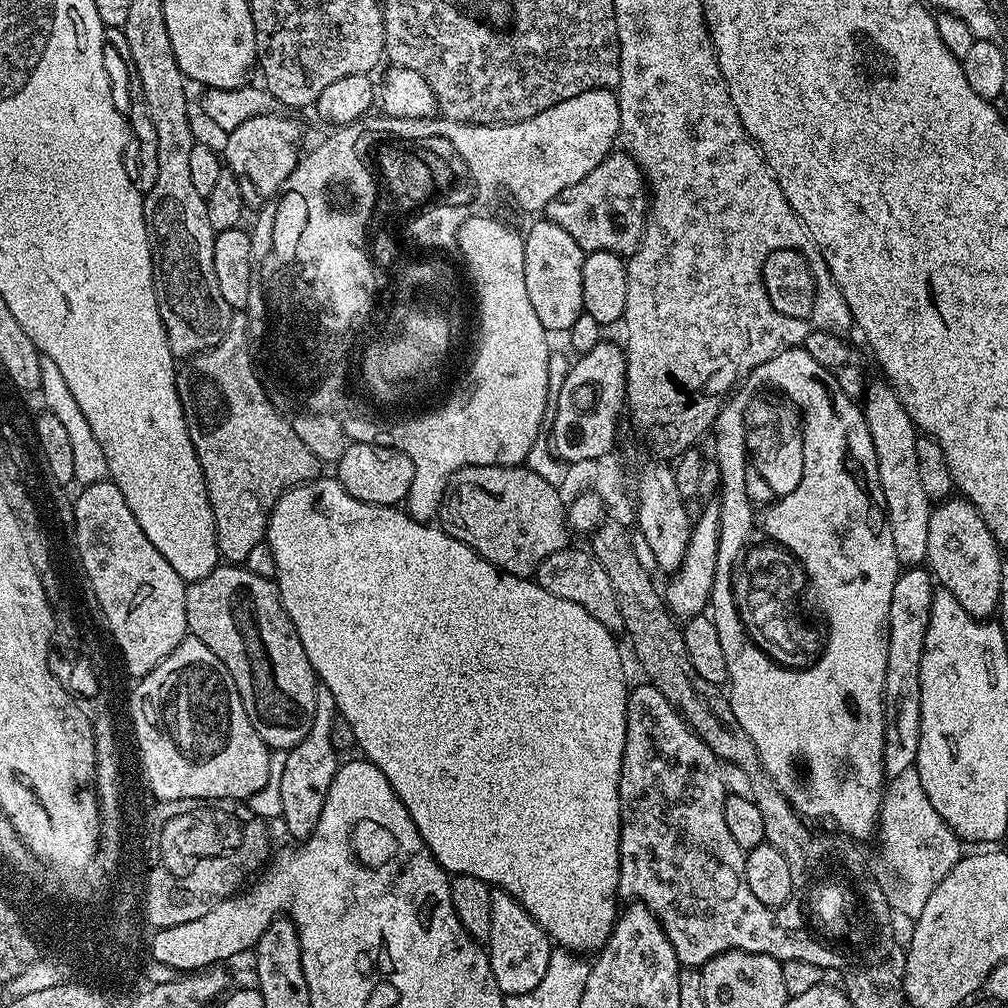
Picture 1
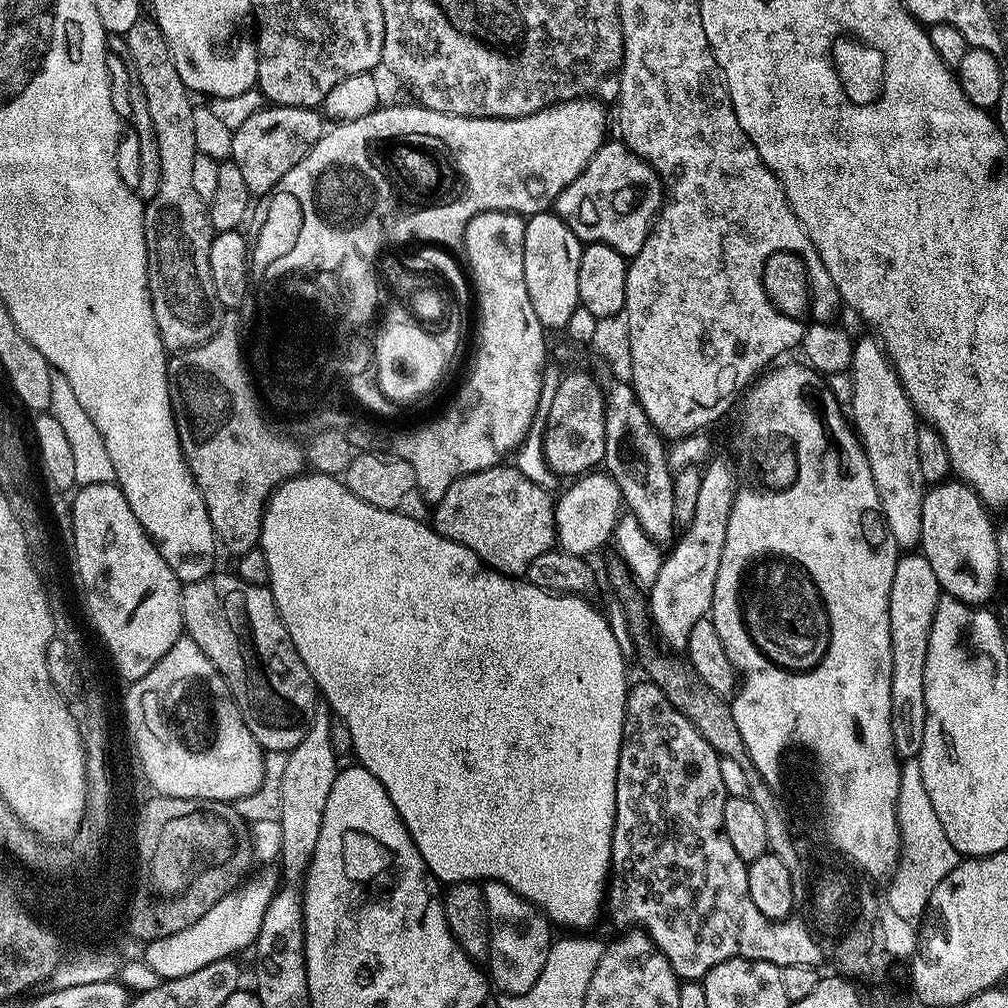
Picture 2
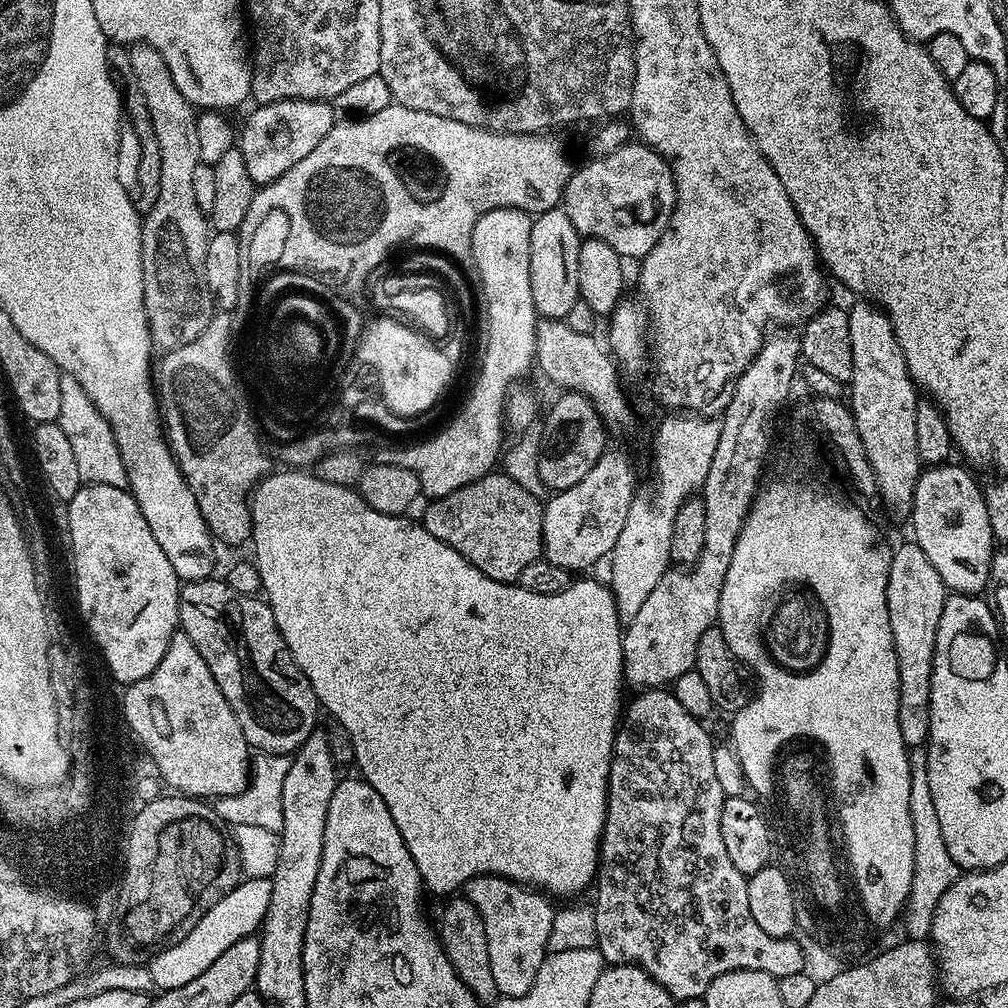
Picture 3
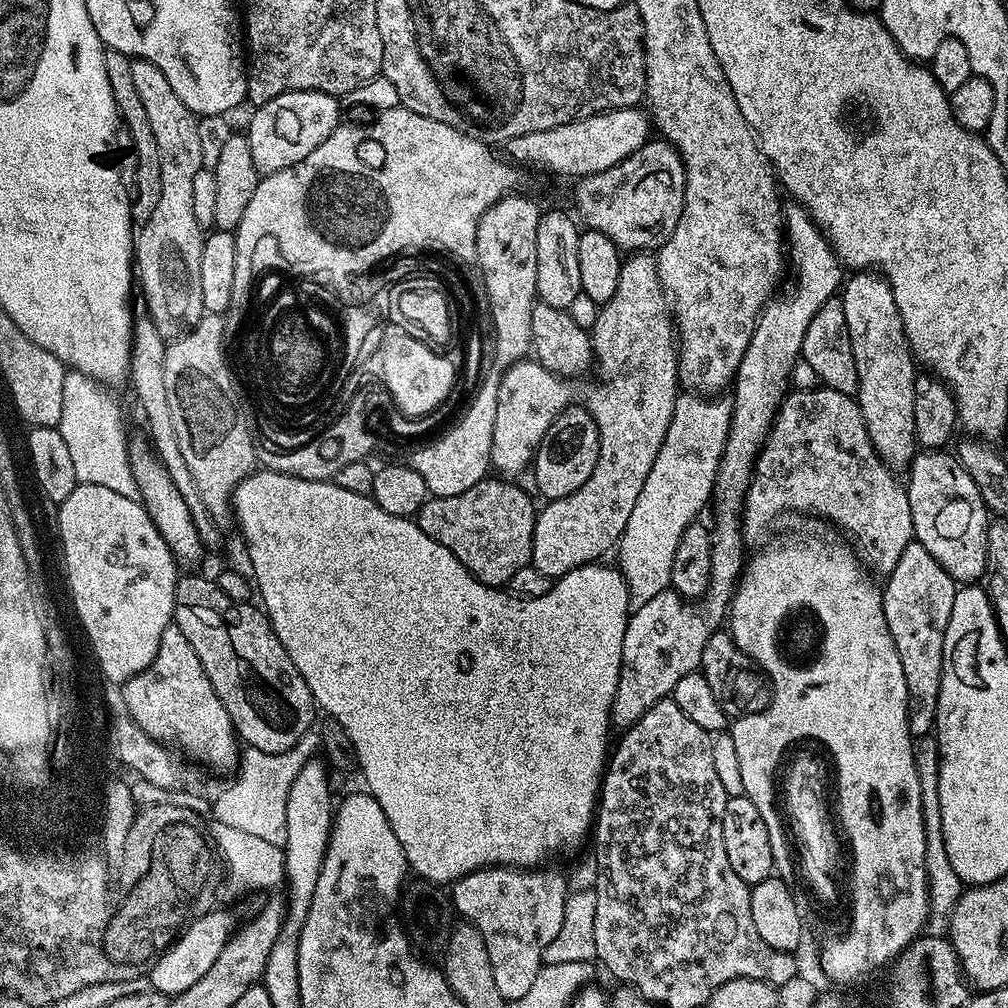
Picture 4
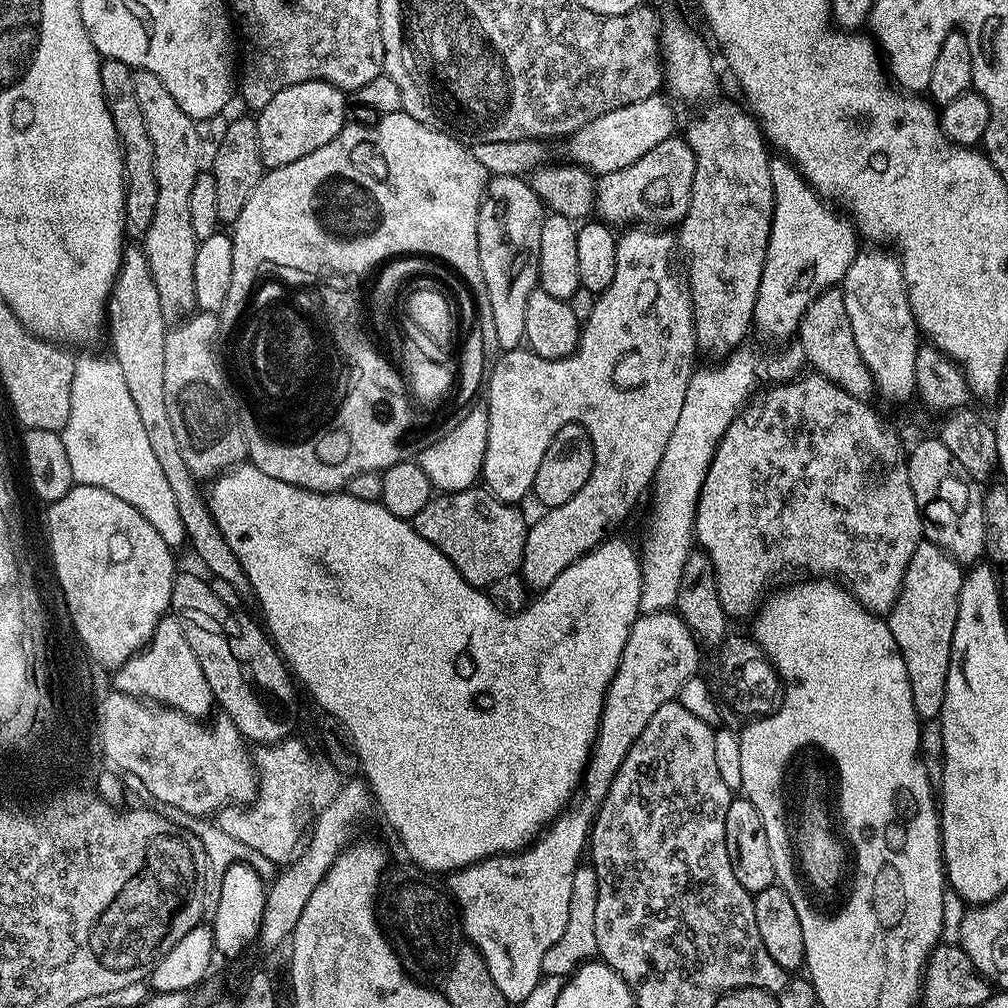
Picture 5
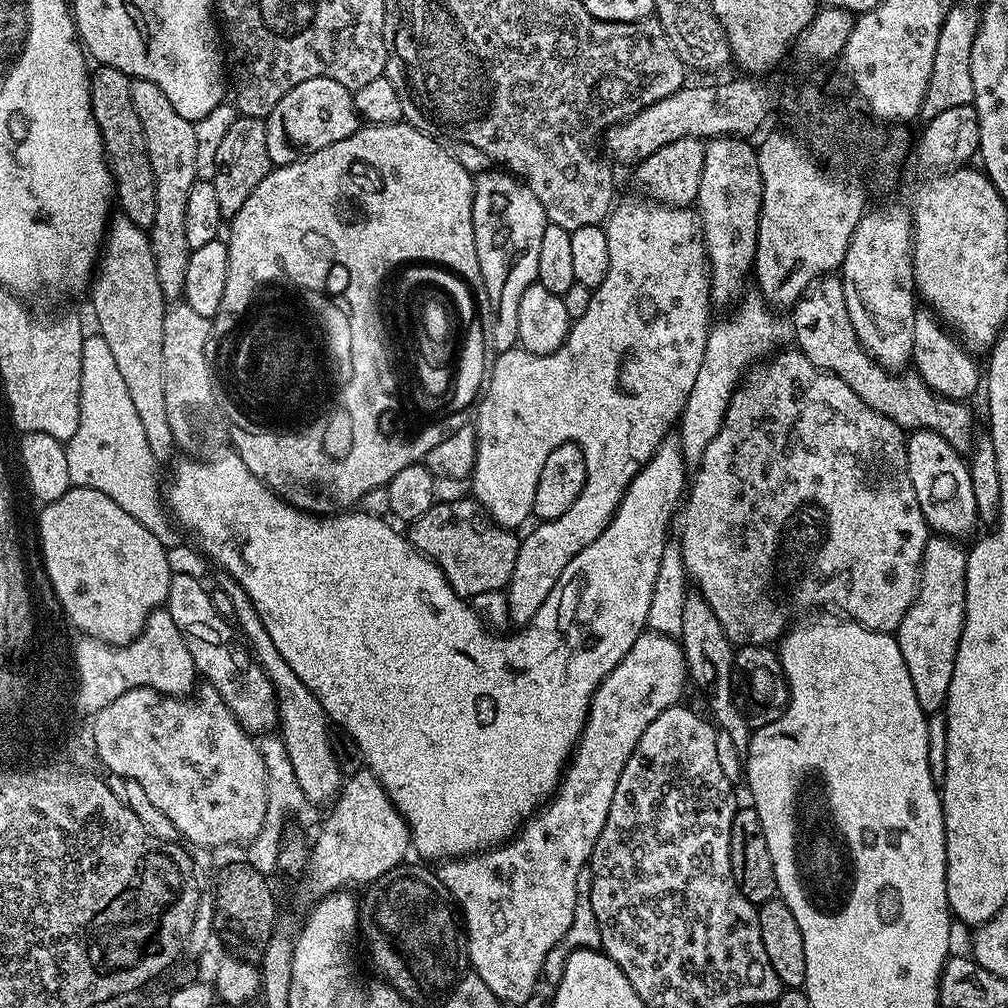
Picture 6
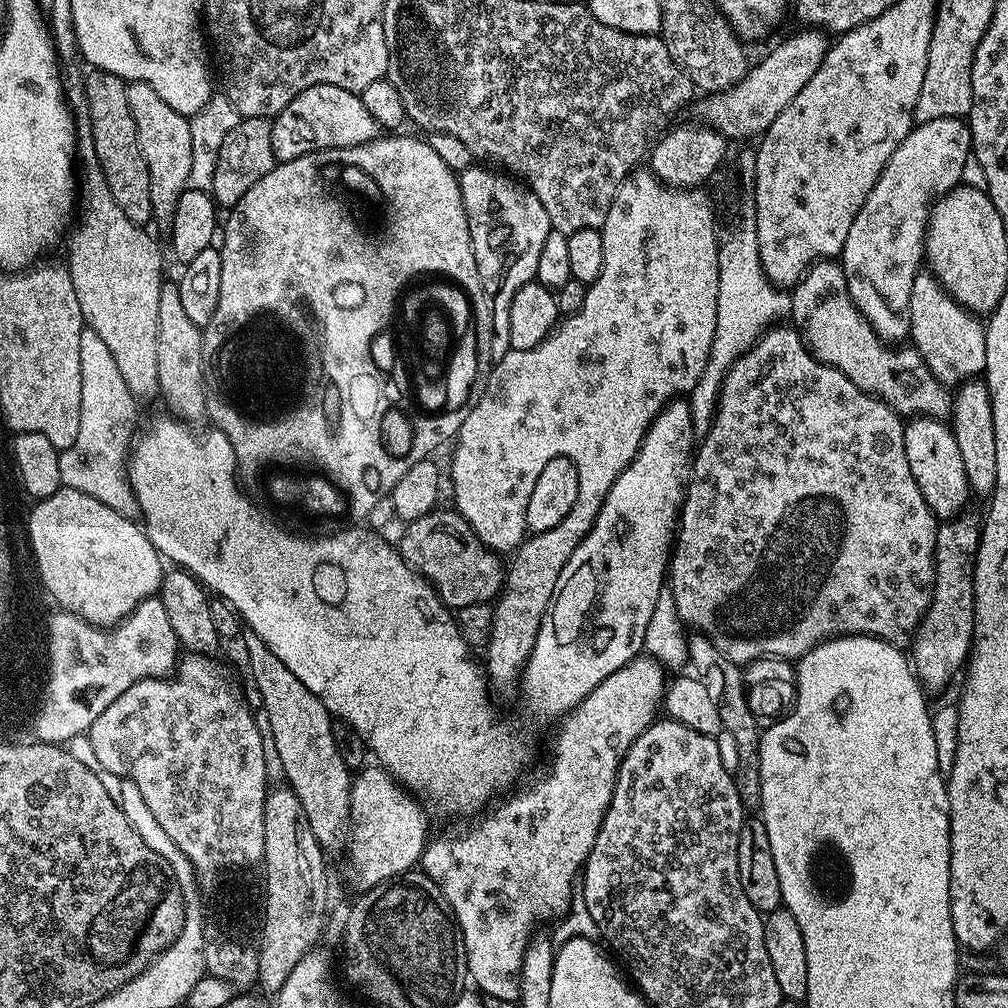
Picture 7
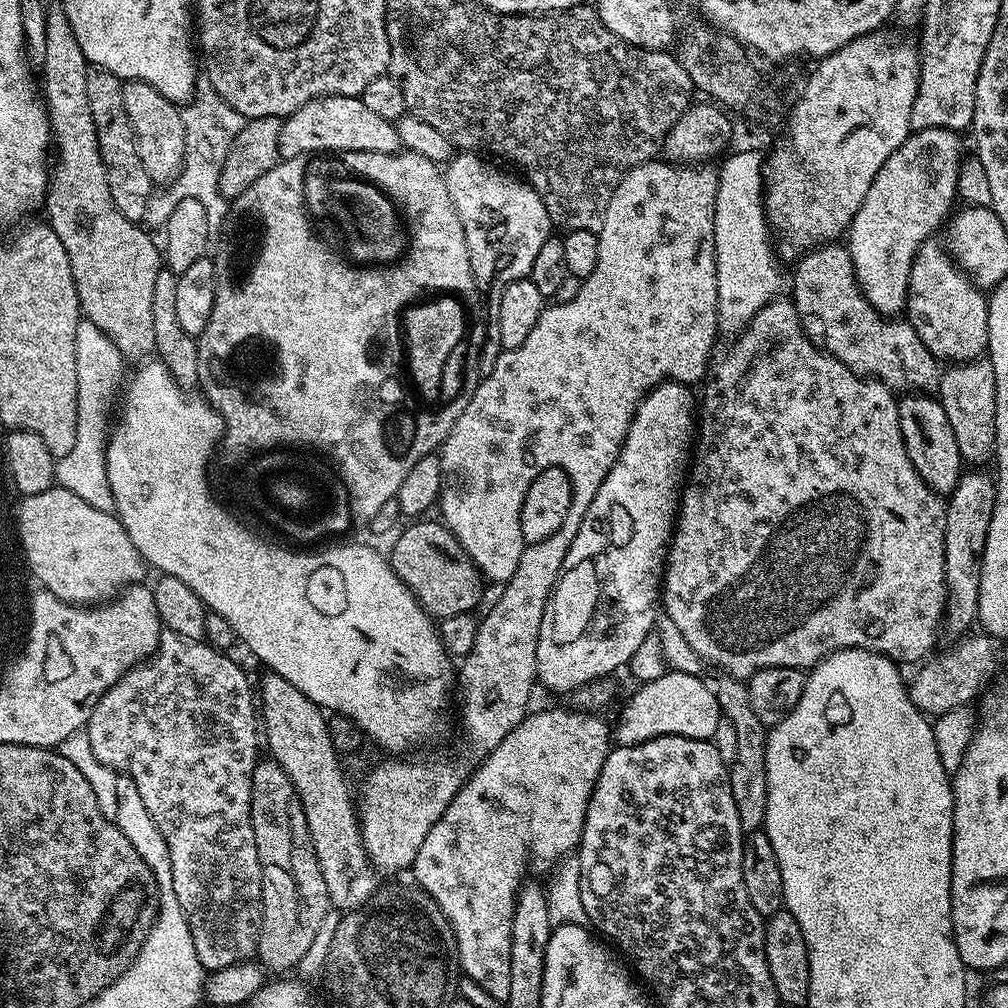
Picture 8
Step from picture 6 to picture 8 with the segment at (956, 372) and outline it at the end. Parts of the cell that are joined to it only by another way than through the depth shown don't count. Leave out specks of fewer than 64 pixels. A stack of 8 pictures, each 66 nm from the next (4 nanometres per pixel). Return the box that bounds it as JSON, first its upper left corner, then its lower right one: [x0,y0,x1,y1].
[906,238,988,361]

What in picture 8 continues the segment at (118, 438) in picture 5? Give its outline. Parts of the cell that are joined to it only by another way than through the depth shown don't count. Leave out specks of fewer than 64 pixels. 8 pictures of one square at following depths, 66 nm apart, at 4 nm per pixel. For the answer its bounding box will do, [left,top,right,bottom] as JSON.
[55,319,126,512]

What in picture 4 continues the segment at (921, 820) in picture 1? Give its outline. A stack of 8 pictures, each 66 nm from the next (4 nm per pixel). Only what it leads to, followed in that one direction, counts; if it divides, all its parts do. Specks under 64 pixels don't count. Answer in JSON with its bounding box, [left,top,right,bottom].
[916,757,964,937]

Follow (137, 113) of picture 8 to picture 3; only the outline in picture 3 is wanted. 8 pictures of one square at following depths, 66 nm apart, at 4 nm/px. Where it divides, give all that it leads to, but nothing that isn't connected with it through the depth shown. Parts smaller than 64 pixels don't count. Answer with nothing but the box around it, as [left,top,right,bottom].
[128,44,214,350]

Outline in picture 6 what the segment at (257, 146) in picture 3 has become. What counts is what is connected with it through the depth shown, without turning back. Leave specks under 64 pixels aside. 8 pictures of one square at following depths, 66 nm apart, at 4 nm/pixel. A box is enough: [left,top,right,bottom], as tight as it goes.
[264,78,358,165]

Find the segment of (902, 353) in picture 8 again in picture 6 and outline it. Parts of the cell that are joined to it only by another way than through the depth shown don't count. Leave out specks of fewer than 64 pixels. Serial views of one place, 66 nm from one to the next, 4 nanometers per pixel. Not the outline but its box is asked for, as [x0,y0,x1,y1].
[790,275,974,453]

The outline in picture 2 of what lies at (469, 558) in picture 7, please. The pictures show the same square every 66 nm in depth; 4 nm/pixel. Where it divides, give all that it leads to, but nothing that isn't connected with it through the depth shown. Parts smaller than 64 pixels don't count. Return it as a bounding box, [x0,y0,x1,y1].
[430,466,556,577]

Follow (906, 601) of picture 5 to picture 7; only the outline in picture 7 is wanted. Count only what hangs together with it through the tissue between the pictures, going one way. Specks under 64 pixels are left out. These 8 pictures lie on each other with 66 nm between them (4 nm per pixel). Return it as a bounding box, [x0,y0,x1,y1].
[910,510,981,693]

